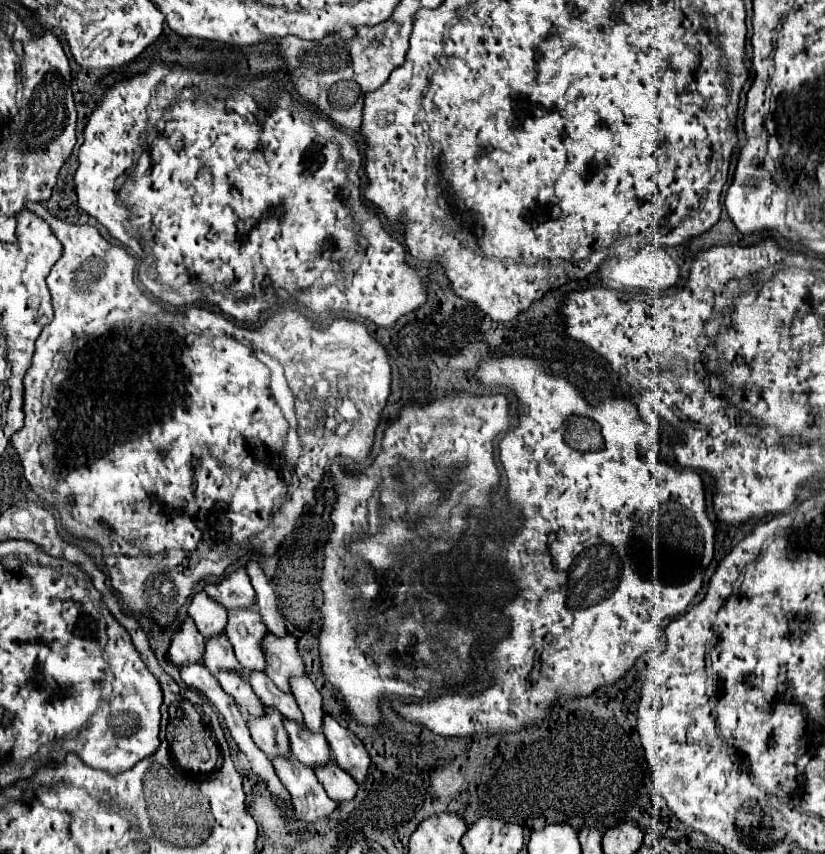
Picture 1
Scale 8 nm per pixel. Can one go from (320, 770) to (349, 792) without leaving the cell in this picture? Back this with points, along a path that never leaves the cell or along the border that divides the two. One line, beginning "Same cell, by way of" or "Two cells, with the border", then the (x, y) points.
Same cell, by way of (334, 781)

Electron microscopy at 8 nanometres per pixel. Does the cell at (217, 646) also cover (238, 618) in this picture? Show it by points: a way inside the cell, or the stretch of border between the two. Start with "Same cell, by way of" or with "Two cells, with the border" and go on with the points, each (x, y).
Two cells, with the border (224, 634), (227, 636), (227, 639), (229, 639), (231, 645), (233, 646), (235, 657), (237, 658), (238, 664), (241, 664), (242, 668), (247, 671)

